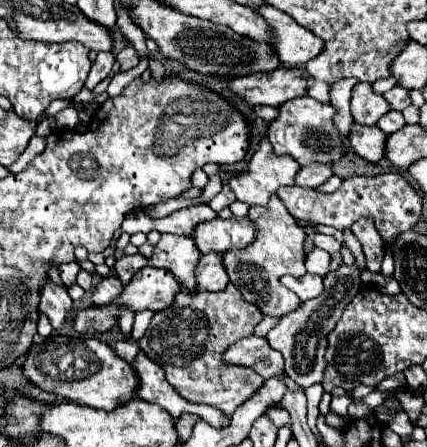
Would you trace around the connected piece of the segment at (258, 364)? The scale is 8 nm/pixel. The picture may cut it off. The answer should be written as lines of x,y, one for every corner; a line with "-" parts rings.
246,336
238,342
234,342
224,354
222,354
224,364
236,364
236,366
246,366
252,368
256,374
264,378
274,378
280,376
284,378
288,390
297,390
300,386
290,380
284,372
284,360
278,350
272,350
266,342
266,338
258,336

